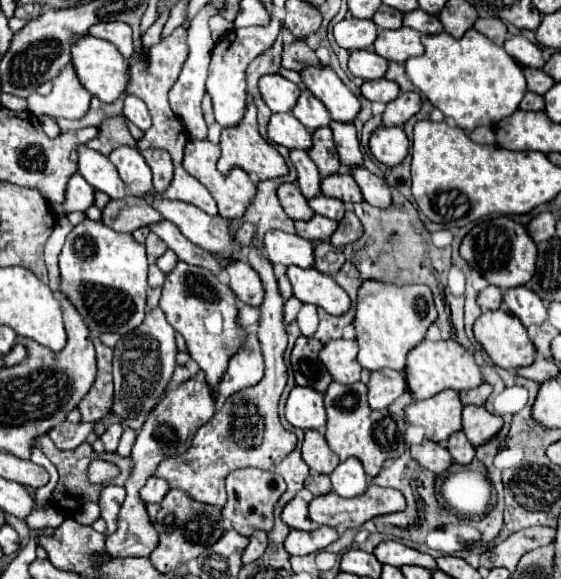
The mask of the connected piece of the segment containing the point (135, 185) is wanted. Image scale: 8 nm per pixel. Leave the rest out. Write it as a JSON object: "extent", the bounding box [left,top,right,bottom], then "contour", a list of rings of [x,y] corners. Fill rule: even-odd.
{"extent":[109,146,153,196],"contour":[[[119,146],[109,154],[109,160],[115,164],[121,180],[127,184],[129,194],[143,196],[153,190],[151,168],[147,166],[141,152],[133,146]]]}

